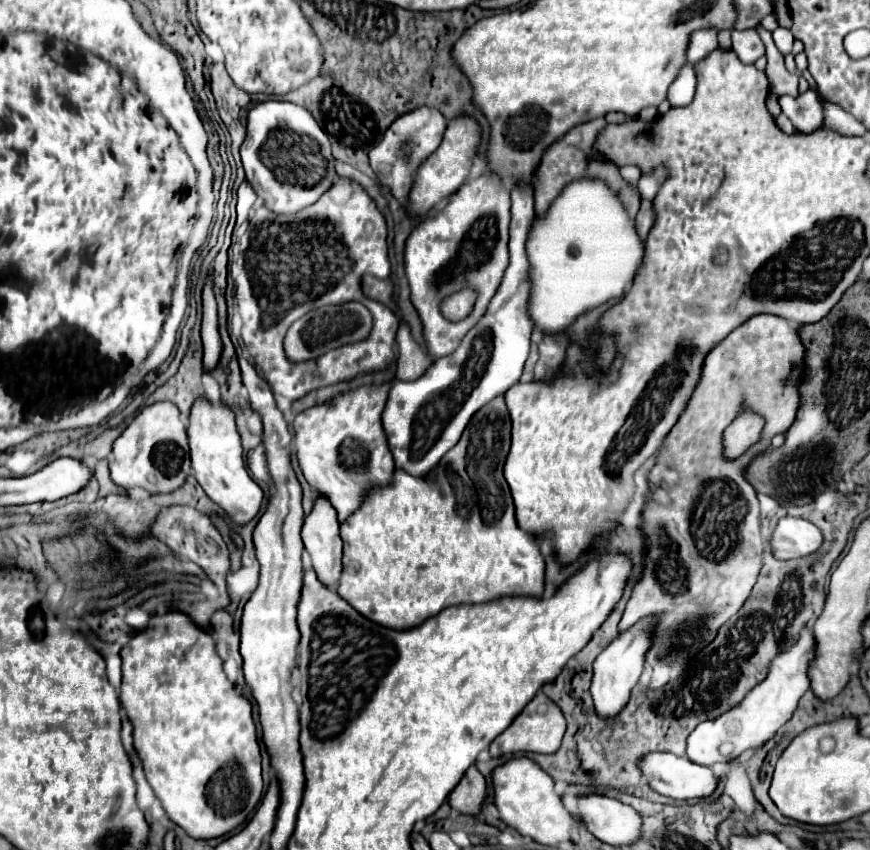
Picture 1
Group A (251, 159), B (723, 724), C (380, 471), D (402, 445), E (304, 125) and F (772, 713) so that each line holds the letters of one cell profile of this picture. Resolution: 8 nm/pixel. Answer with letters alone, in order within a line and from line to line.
A E
B F
C
D

